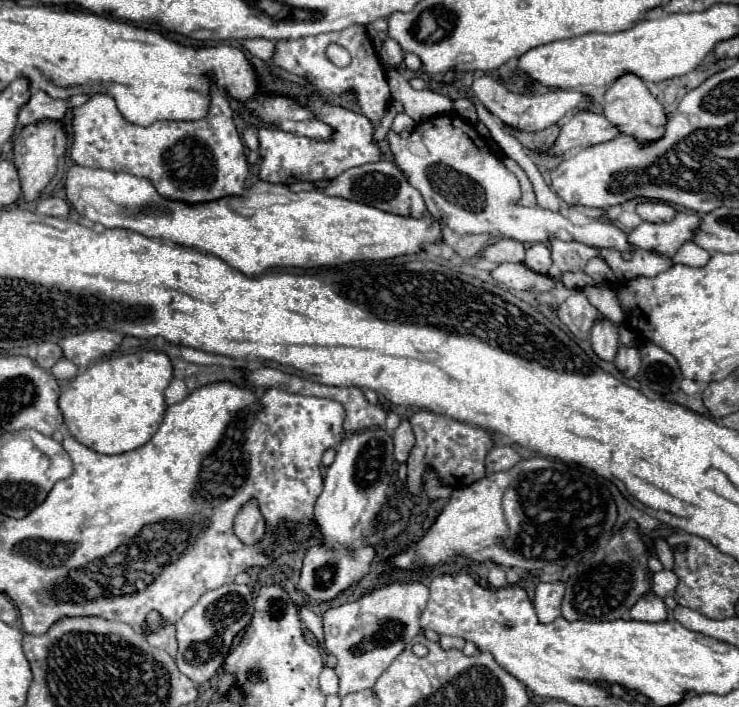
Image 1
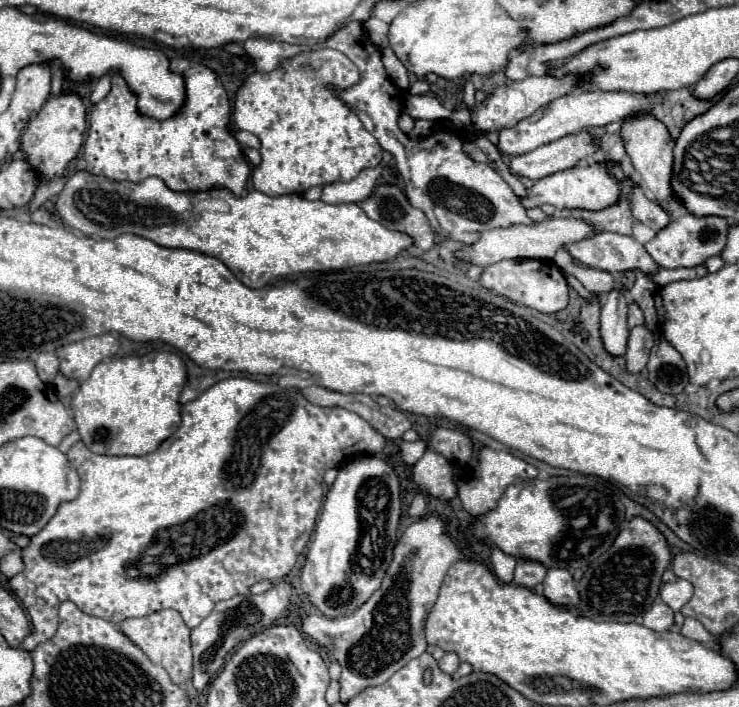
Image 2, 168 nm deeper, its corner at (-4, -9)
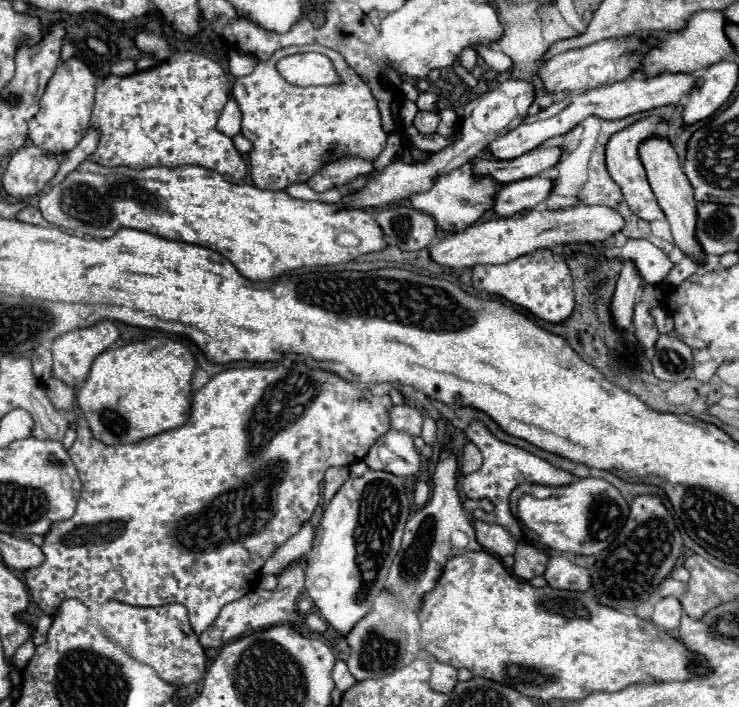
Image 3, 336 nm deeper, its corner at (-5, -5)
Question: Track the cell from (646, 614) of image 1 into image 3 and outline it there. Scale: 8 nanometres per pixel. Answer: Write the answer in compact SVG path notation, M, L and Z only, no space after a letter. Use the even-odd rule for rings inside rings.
M666 596L666 598L656 600L656 604L654 604L654 614L652 614L652 622L654 622L658 628L664 628L664 630L674 630L674 628L678 628L680 616L682 616L682 606L680 606L680 602L678 602L676 598Z

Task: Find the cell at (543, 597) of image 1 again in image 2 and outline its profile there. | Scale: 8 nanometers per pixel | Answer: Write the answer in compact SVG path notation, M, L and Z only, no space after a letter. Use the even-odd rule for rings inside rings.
M551 568L545 576L545 598L551 604L559 606L577 606L579 604L579 592L575 586L575 580L569 570Z

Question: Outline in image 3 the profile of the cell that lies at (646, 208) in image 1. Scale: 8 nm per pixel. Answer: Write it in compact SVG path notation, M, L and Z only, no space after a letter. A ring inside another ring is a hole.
M656 116L644 118L644 120L632 124L632 126L628 126L628 128L624 128L624 130L616 132L616 134L608 140L608 144L606 144L606 166L608 166L608 172L610 172L612 180L622 188L622 194L624 194L624 198L626 198L630 210L632 210L638 218L648 220L648 222L652 222L652 220L664 220L664 212L660 210L660 206L658 206L658 202L656 202L656 198L654 198L654 192L652 192L652 188L650 188L650 184L648 184L648 180L646 180L644 166L642 166L642 162L640 162L640 158L638 158L638 144L640 144L642 140L646 140L646 138L658 134L658 122L660 122L660 118L656 118Z

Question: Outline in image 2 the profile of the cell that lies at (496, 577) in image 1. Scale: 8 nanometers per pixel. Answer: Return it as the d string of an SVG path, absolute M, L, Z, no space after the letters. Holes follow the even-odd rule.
M493 548L491 552L491 564L493 564L493 572L501 582L511 582L513 580L513 570L517 564L517 558L511 554L501 552L499 548Z

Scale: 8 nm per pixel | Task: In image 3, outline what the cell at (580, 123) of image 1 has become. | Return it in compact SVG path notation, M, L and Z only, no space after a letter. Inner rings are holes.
M538 146L536 150L530 150L528 154L522 154L520 158L512 160L482 160L476 158L474 172L476 174L488 174L496 182L510 184L516 180L532 178L540 174L542 170L552 168L562 156L562 146Z

